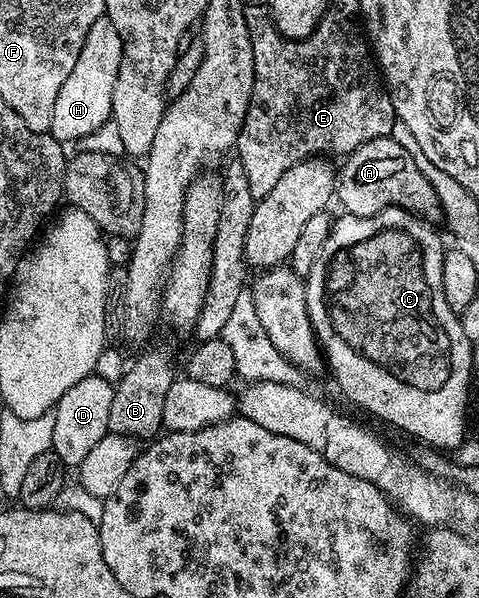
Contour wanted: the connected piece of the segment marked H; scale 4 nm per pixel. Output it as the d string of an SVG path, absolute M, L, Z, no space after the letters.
M100 16L92 24L91 30L87 30L83 50L79 50L79 59L55 98L55 114L51 114L49 132L56 140L78 142L89 134L95 134L111 120L111 94L115 94L115 78L119 78L119 62L122 58L123 42L119 38L119 30L115 30L108 16Z

